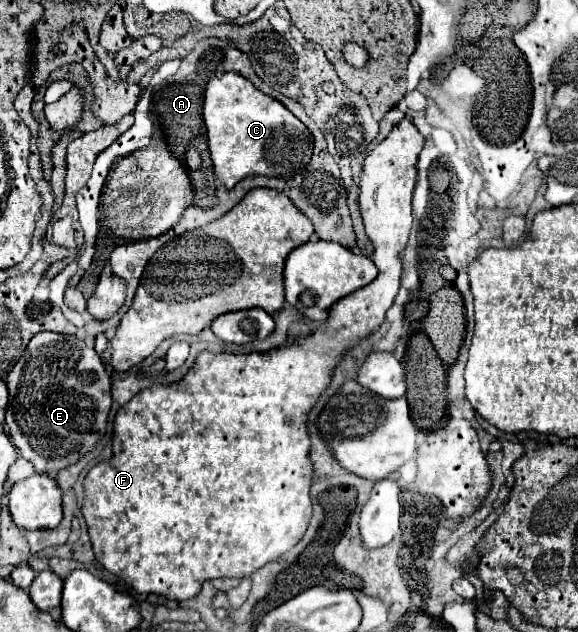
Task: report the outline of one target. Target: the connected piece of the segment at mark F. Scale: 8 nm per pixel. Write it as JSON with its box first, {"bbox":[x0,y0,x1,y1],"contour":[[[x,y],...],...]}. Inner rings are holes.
{"bbox":[82,118,424,600],"contour":[[[402,118],[392,132],[382,140],[372,152],[362,162],[362,174],[360,174],[360,194],[358,194],[358,206],[362,212],[362,220],[366,226],[366,236],[370,238],[374,252],[372,252],[372,262],[378,266],[380,274],[376,280],[372,280],[368,286],[356,290],[352,296],[346,296],[338,300],[332,310],[330,318],[312,334],[310,338],[288,346],[280,348],[274,352],[266,354],[248,354],[248,356],[234,356],[234,354],[212,354],[212,352],[202,352],[194,366],[188,370],[184,380],[176,384],[152,384],[144,388],[140,394],[136,394],[128,404],[124,404],[114,418],[114,456],[108,462],[96,464],[84,478],[84,508],[82,514],[86,518],[88,530],[90,530],[90,540],[94,546],[96,560],[112,574],[122,578],[124,584],[132,586],[140,594],[162,594],[170,600],[188,600],[200,592],[202,582],[212,580],[212,578],[222,578],[222,576],[250,576],[254,570],[262,568],[266,562],[272,562],[280,558],[284,552],[288,552],[292,546],[298,544],[298,540],[304,536],[310,516],[312,516],[312,500],[310,500],[310,484],[312,484],[312,464],[308,462],[308,452],[310,452],[310,438],[308,438],[308,412],[316,398],[326,390],[328,380],[332,376],[332,368],[336,366],[336,360],[344,356],[354,344],[358,344],[362,338],[374,332],[376,326],[384,322],[386,310],[392,306],[394,296],[400,286],[400,274],[402,274],[402,262],[400,256],[408,244],[410,228],[412,228],[412,192],[416,186],[416,164],[418,164],[418,154],[424,148],[424,136],[416,130],[416,126],[408,120]]]}

